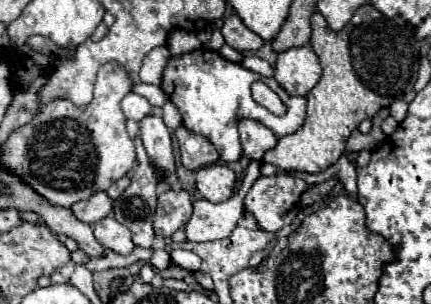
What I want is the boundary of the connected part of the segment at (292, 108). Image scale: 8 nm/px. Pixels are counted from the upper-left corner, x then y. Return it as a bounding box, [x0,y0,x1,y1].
[161,49,305,163]

